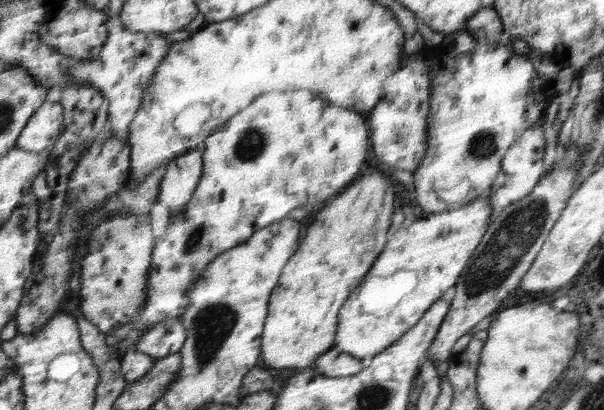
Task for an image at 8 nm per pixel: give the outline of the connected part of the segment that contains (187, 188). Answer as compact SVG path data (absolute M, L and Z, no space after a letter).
M198 147L166 164L166 175L159 188L159 204L167 205L170 219L184 213L202 177L205 160Z

